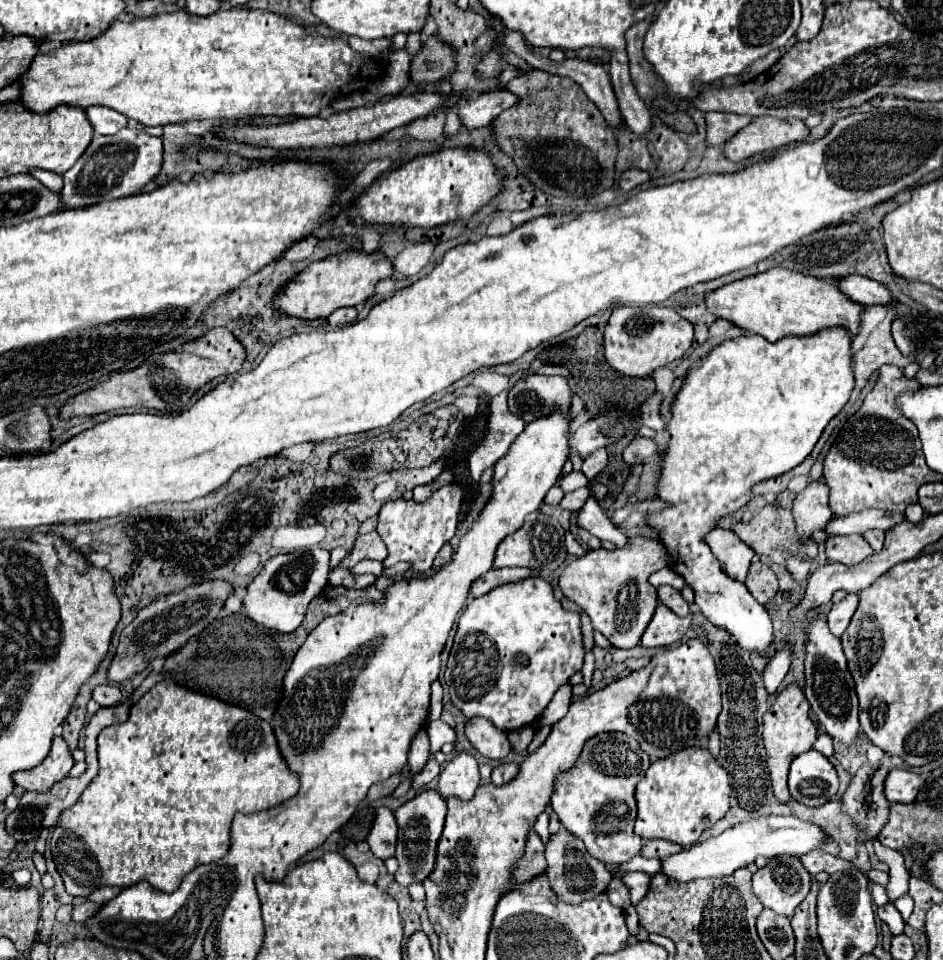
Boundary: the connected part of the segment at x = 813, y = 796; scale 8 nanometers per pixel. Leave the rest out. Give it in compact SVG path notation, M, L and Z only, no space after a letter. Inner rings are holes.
M810 749L794 757L790 765L788 787L790 795L796 801L808 807L818 807L824 805L826 801L836 799L838 775L832 763L822 753Z

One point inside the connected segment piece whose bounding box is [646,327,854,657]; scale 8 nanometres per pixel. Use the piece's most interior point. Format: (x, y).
(753, 410)

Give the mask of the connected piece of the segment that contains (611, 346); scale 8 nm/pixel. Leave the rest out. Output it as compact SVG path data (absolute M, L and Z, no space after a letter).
M652 305L648 307L648 311L644 311L644 307L614 307L610 319L608 319L608 325L604 329L604 351L606 351L606 361L608 365L622 373L622 375L628 375L628 377L646 377L650 375L654 369L658 367L666 367L668 363L680 359L692 345L692 325L682 319L676 311L672 309L666 309L666 307L658 307L658 305Z

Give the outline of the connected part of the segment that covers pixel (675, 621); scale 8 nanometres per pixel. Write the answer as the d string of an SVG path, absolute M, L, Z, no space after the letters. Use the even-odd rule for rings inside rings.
M658 603L652 621L648 623L646 631L642 633L640 645L642 647L668 647L682 639L682 635L690 627L692 613L686 617L674 615L670 609L666 609L662 603Z

